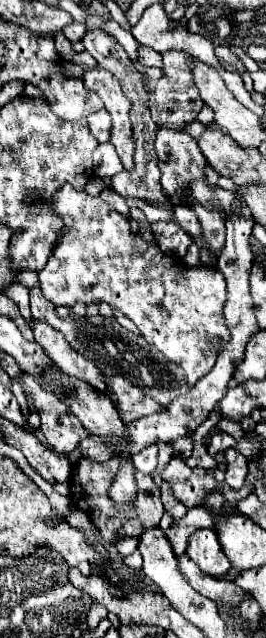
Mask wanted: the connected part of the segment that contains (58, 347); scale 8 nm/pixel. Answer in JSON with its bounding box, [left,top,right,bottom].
[32,318,104,390]

